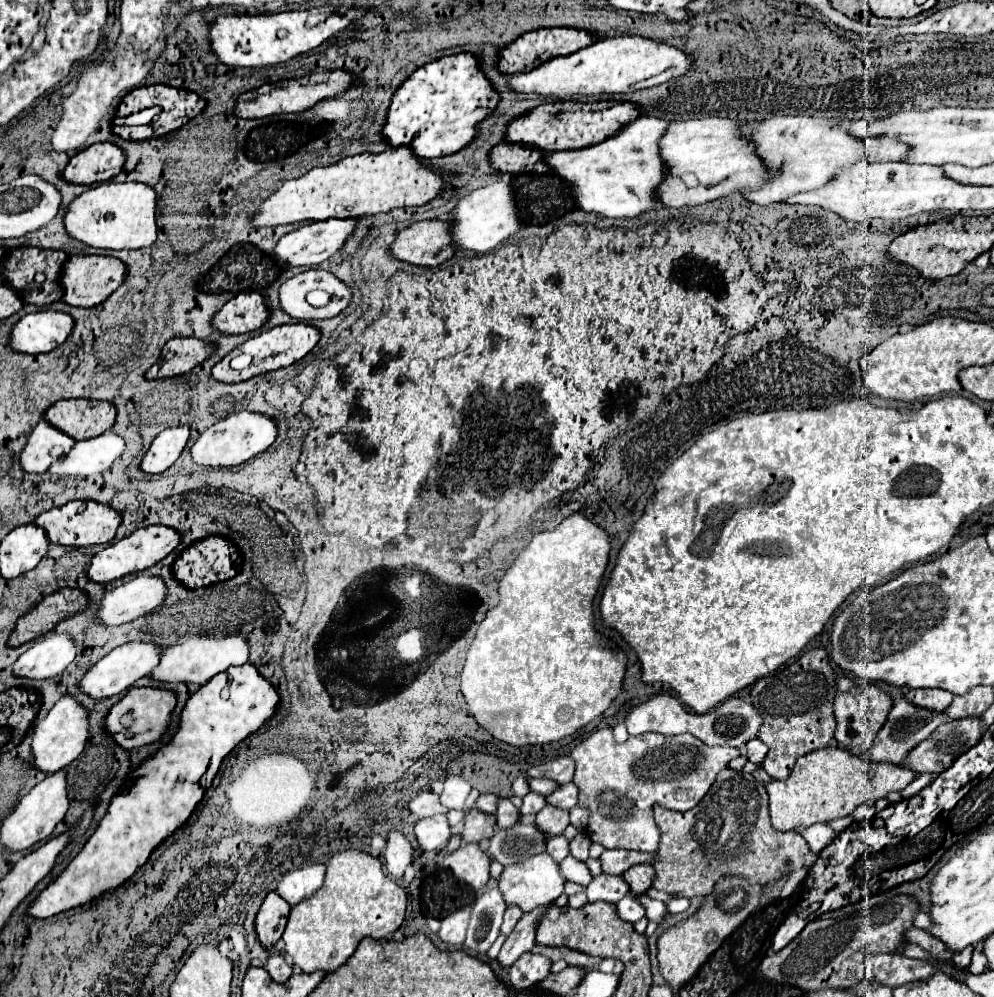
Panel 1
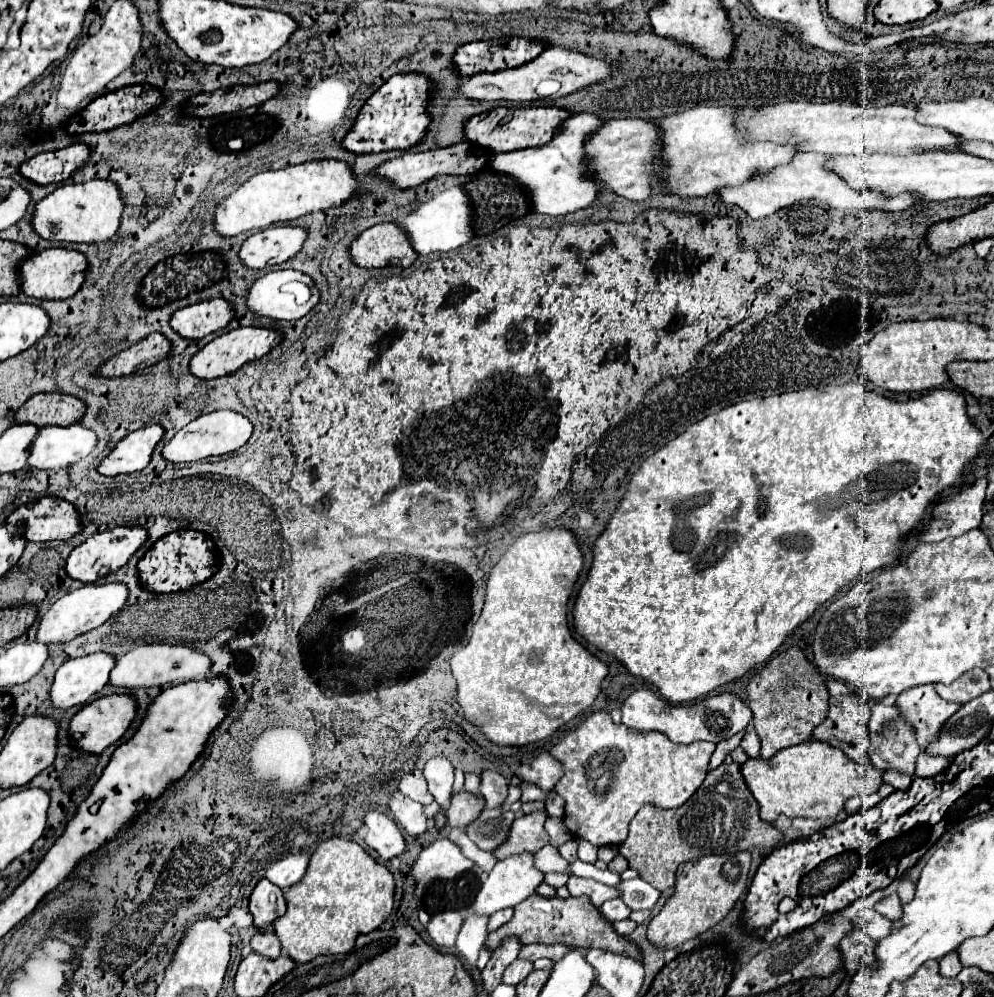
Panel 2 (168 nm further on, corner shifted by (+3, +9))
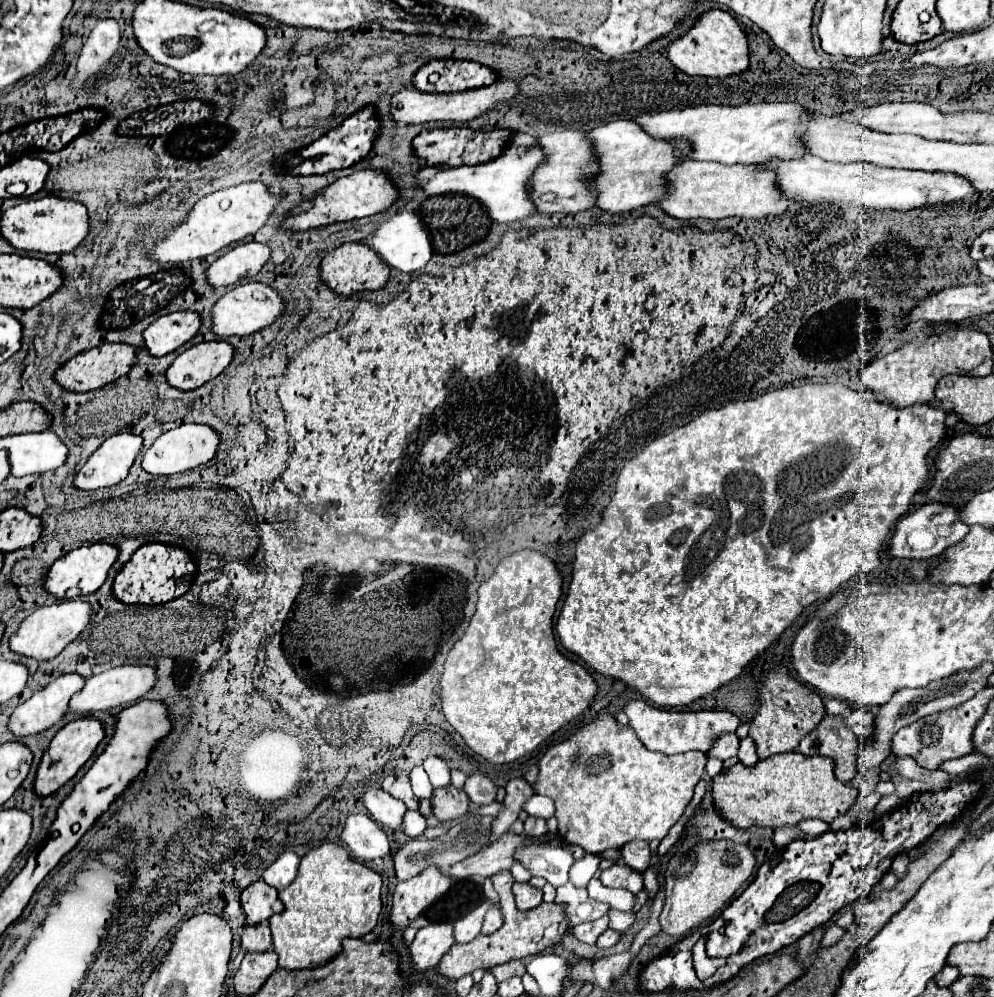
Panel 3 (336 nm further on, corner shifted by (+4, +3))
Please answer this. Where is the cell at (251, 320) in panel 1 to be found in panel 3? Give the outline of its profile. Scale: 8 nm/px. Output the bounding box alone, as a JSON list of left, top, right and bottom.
[142,311,200,357]

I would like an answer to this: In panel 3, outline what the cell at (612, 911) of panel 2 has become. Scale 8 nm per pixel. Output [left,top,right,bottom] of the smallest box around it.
[572,915,608,945]

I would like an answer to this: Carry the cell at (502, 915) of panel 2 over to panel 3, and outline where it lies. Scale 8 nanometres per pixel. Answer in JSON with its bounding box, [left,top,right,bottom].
[482,909,502,935]

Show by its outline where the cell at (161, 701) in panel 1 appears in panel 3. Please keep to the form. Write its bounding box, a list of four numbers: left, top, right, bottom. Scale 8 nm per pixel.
[32,717,104,797]

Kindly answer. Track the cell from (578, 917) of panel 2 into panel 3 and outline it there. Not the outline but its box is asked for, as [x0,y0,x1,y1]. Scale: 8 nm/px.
[438,871,568,981]

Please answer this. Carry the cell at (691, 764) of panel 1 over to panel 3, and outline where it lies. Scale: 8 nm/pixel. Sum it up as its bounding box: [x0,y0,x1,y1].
[536,717,706,853]

